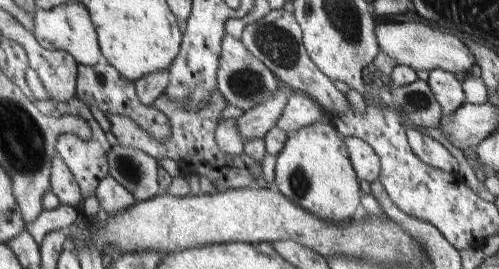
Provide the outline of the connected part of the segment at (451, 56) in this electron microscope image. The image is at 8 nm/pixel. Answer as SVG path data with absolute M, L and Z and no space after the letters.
M381 22L376 25L380 50L393 58L398 65L409 65L415 70L431 72L433 69L443 69L451 74L457 72L476 72L474 56L469 48L459 38L443 29L431 28L425 22Z

